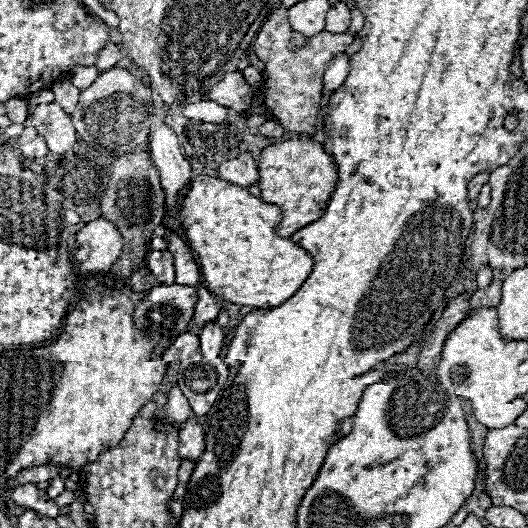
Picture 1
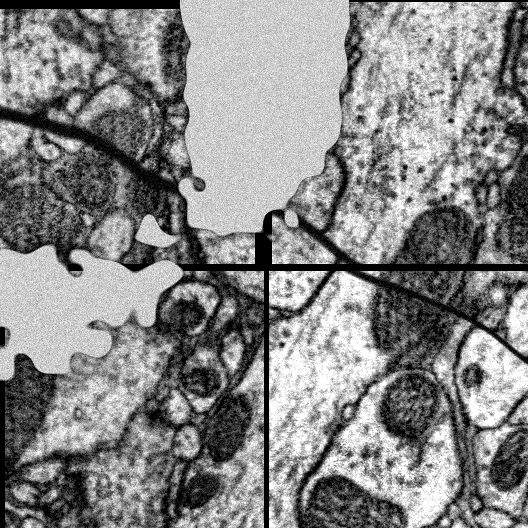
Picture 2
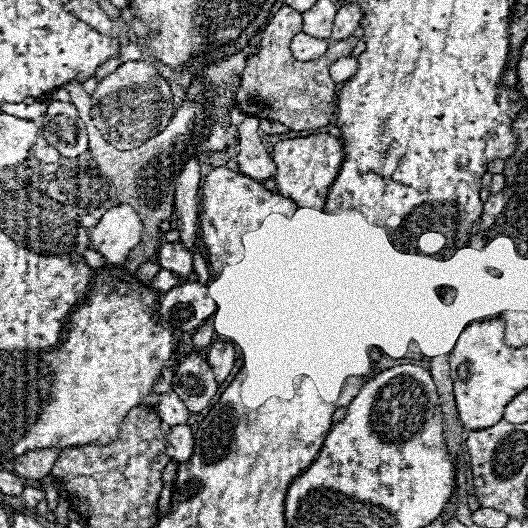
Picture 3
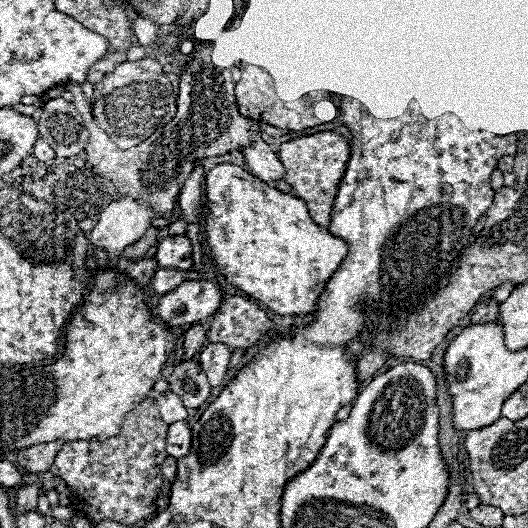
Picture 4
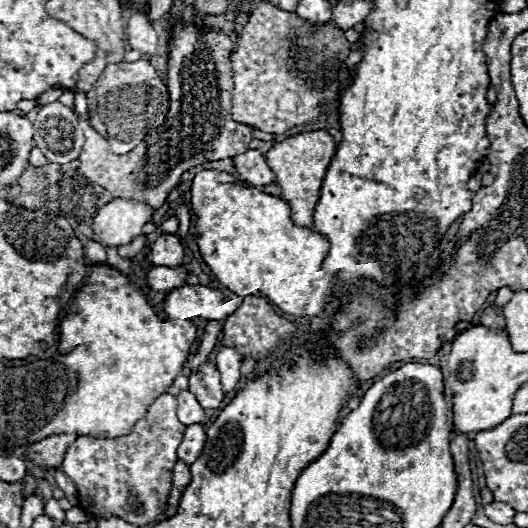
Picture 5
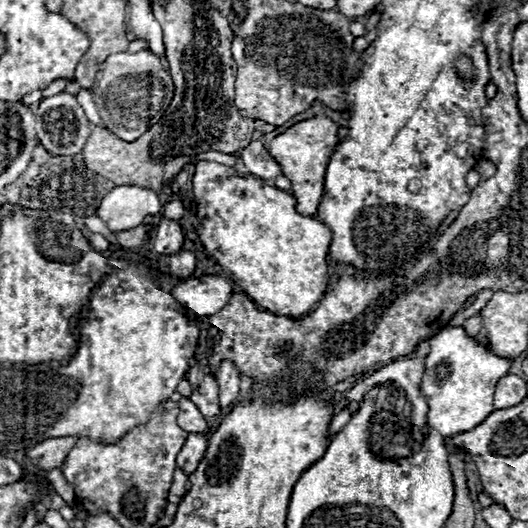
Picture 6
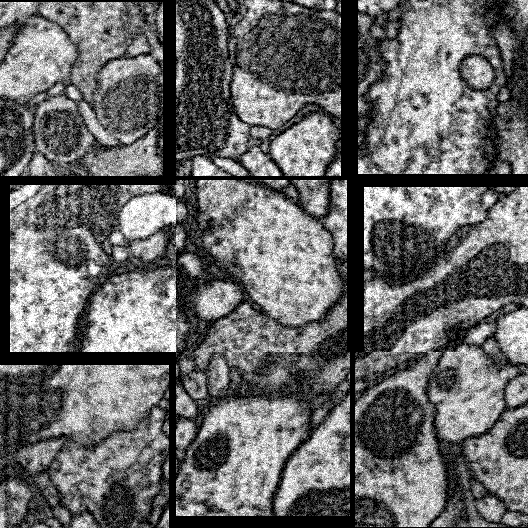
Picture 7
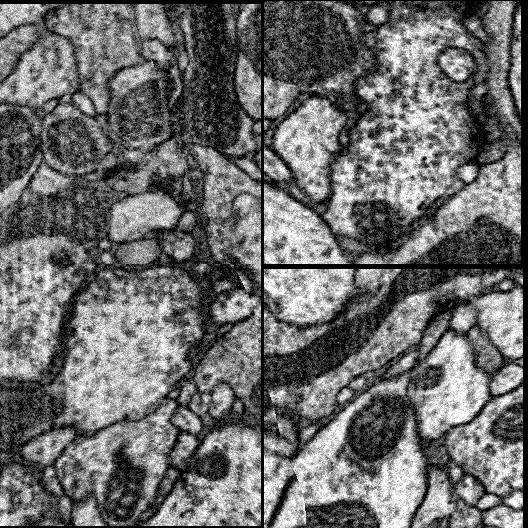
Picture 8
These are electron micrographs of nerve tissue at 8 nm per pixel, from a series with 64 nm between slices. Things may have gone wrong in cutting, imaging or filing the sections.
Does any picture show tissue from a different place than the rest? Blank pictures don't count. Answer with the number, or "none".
none

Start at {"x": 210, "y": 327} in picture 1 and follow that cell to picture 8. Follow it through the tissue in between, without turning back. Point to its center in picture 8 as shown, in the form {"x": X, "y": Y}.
{"x": 222, "y": 399}

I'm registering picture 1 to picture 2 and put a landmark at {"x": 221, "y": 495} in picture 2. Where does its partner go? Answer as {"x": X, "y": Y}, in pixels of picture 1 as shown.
{"x": 225, "y": 502}

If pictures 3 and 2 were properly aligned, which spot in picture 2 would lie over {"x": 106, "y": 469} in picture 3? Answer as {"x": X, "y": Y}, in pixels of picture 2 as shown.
{"x": 115, "y": 472}

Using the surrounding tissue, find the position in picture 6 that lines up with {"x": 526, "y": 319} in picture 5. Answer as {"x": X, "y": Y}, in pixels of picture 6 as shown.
{"x": 507, "y": 317}

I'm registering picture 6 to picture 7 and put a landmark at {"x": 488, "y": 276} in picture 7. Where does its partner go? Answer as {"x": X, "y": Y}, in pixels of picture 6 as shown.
{"x": 468, "y": 260}

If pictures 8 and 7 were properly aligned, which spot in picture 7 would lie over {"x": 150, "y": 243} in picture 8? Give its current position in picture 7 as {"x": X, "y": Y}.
{"x": 159, "y": 234}

